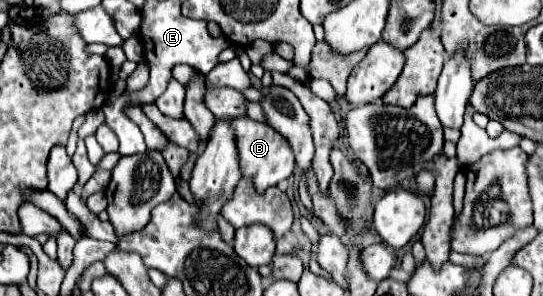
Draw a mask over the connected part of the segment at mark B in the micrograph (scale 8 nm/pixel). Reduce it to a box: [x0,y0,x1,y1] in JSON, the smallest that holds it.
[233,117,295,193]

